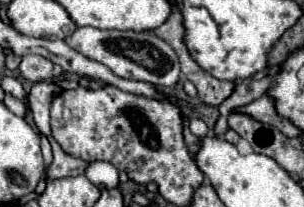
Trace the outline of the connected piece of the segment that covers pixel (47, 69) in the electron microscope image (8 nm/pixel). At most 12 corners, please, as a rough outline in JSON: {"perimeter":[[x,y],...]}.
{"perimeter":[[23,55],[23,79],[55,81],[63,69],[41,55]]}

